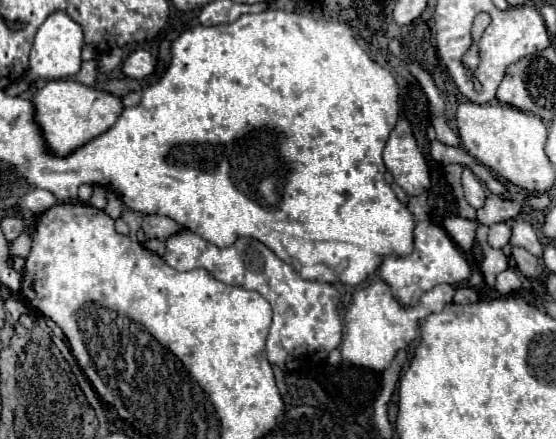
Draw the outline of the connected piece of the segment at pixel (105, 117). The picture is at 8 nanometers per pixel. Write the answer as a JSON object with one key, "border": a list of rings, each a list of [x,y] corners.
{"border":[[[72,80],[46,82],[46,86],[32,96],[32,104],[34,104],[34,122],[38,124],[44,136],[46,148],[60,158],[70,156],[70,152],[78,150],[82,144],[106,132],[122,112],[122,102],[116,96],[90,86],[82,86]]]}

